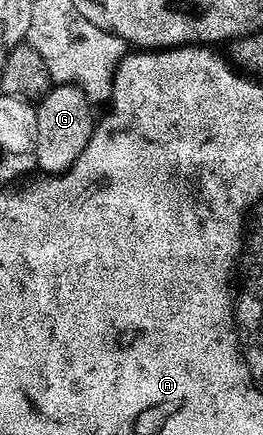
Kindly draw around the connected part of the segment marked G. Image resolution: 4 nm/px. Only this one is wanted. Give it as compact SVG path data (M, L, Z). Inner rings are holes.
M54 84L50 91L37 101L36 142L33 159L38 159L39 173L61 174L67 172L80 158L84 146L88 146L88 138L92 138L96 116L90 113L91 101L74 84Z

